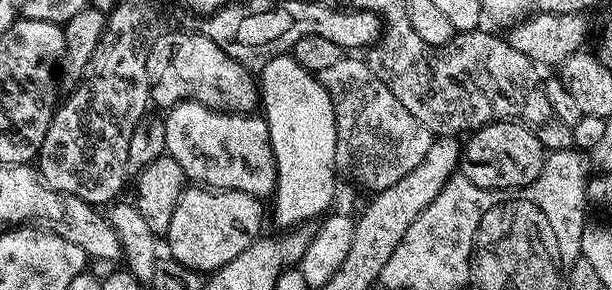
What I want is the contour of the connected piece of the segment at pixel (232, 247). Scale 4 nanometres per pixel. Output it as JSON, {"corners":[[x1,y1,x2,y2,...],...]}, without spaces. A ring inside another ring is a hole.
{"corners":[[198,184,188,185,181,192,181,200,173,211,173,218,165,235,170,257,185,268,200,272,214,272,229,260,241,256,264,233,263,206,260,199,245,192,212,190]]}

